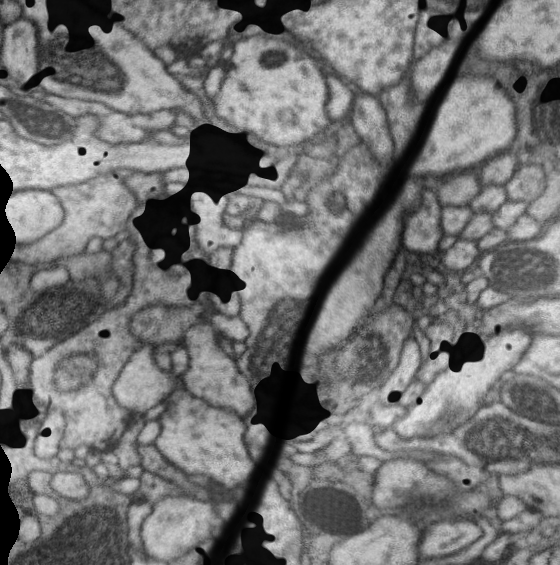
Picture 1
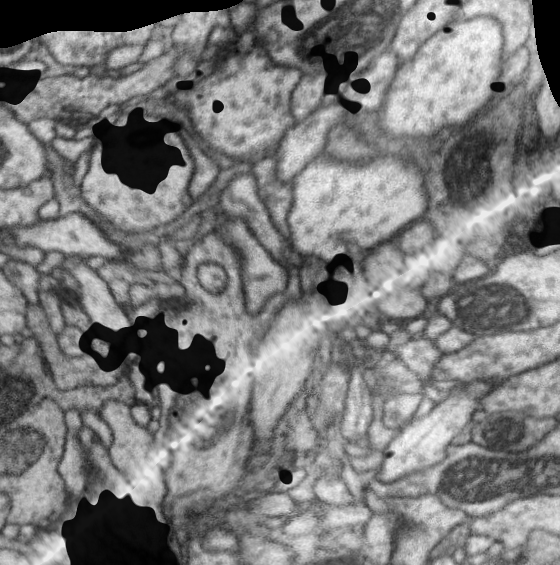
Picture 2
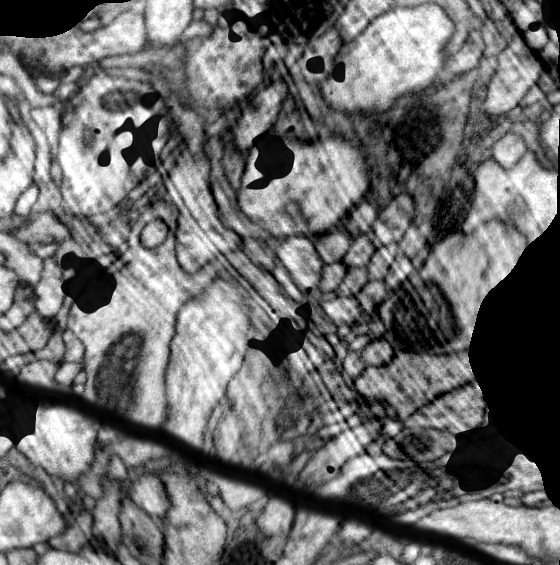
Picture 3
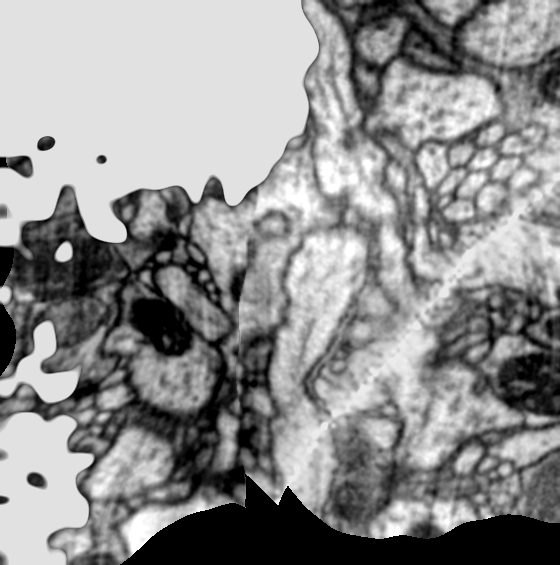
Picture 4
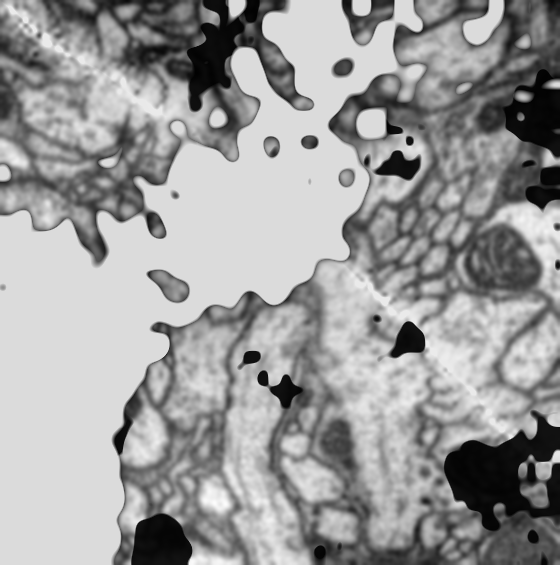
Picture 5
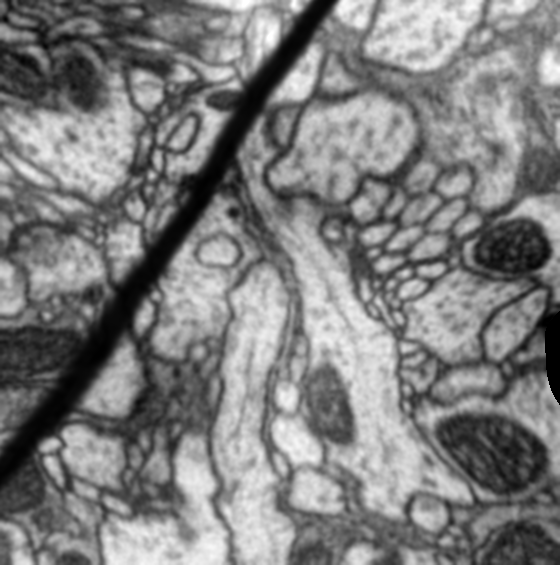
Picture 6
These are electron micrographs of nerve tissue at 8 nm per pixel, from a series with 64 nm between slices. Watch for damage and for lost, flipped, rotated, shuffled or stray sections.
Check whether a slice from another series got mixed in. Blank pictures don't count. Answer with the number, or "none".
none

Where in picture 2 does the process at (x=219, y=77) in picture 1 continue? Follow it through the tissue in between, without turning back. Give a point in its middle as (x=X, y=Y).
(x=81, y=168)

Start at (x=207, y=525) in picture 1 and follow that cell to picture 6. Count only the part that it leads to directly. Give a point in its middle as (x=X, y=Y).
(x=95, y=457)

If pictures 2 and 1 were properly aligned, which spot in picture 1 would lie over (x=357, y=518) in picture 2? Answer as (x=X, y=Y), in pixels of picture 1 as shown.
(x=365, y=462)

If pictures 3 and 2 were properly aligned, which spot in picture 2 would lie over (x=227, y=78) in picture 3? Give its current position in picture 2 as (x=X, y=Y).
(x=247, y=116)

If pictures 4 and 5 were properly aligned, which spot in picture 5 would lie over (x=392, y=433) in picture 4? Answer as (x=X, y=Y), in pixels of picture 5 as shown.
(x=358, y=521)

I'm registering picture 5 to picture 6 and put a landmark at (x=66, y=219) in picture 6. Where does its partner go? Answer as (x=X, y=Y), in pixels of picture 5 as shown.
(x=44, y=177)

